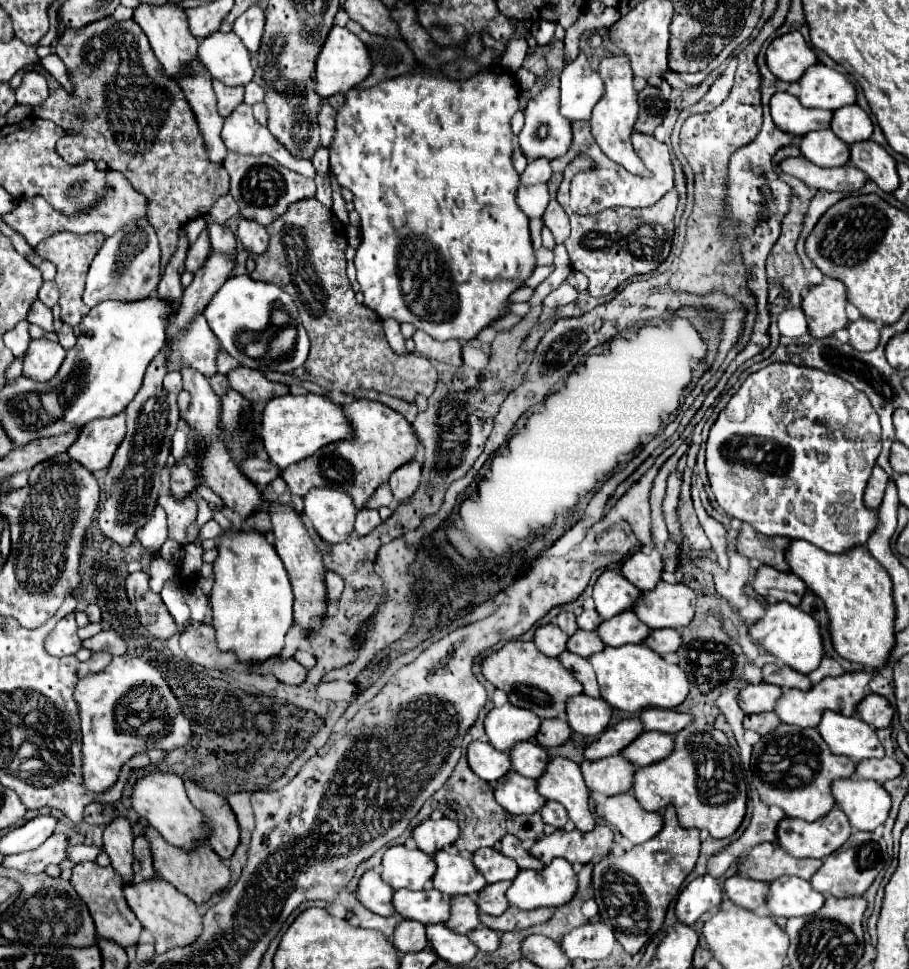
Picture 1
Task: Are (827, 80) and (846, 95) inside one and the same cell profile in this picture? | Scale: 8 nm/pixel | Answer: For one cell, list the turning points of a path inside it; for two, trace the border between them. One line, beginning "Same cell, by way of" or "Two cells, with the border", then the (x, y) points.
Same cell, by way of (836, 90)

